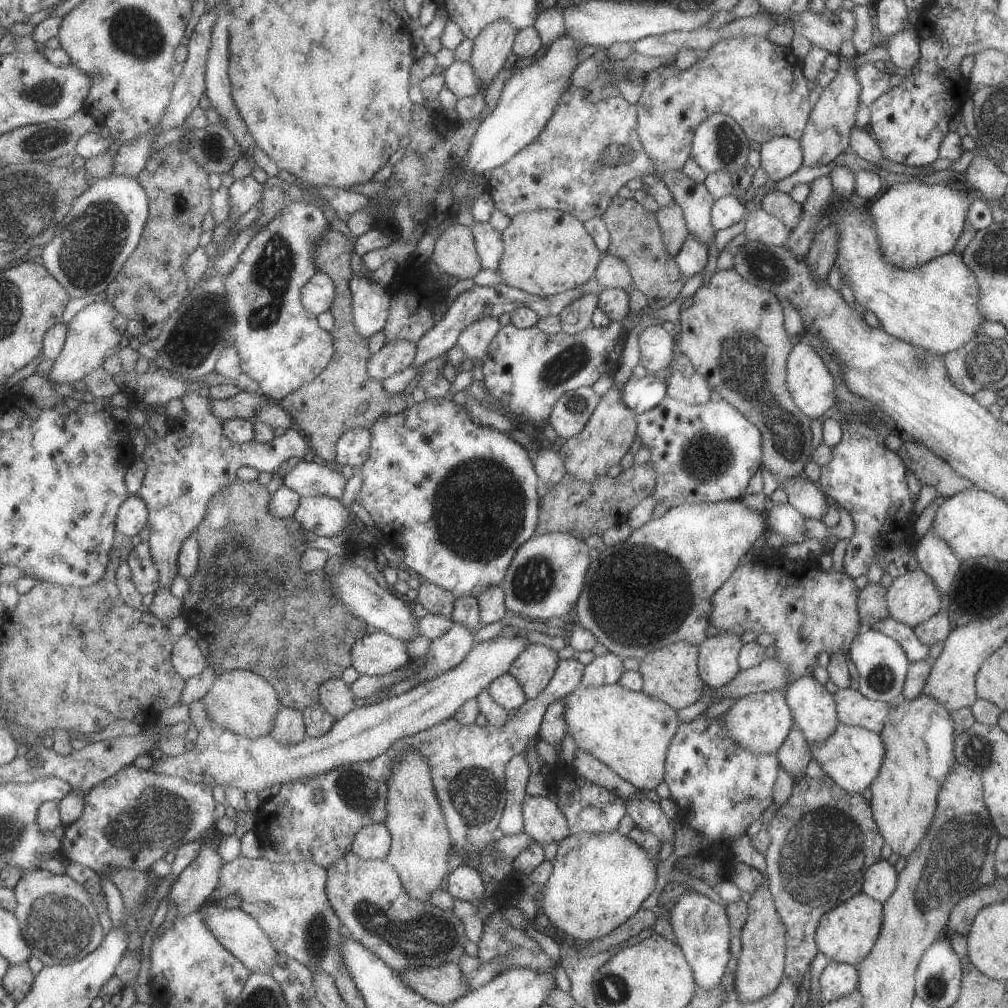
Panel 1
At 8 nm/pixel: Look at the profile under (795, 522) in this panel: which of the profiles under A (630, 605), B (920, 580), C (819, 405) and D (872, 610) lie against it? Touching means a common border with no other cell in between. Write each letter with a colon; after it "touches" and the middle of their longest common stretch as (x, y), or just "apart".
A: touches (765, 521)
B: apart
C: apart
D: apart

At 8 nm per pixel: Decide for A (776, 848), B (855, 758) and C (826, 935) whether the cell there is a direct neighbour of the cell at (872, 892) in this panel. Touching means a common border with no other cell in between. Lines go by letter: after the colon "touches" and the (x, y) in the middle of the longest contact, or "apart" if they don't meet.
A: touches (863, 873)
B: apart
C: touches (870, 897)

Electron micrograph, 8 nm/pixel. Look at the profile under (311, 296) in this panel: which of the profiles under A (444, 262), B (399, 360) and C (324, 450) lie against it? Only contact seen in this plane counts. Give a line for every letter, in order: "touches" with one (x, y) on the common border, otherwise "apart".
A: apart
B: apart
C: touches (335, 285)

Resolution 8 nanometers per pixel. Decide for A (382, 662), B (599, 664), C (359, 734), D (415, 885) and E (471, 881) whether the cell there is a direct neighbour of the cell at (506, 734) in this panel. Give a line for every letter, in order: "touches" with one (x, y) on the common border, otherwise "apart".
A: apart
B: touches (581, 675)
C: touches (419, 730)
D: touches (434, 789)
E: touches (454, 867)

